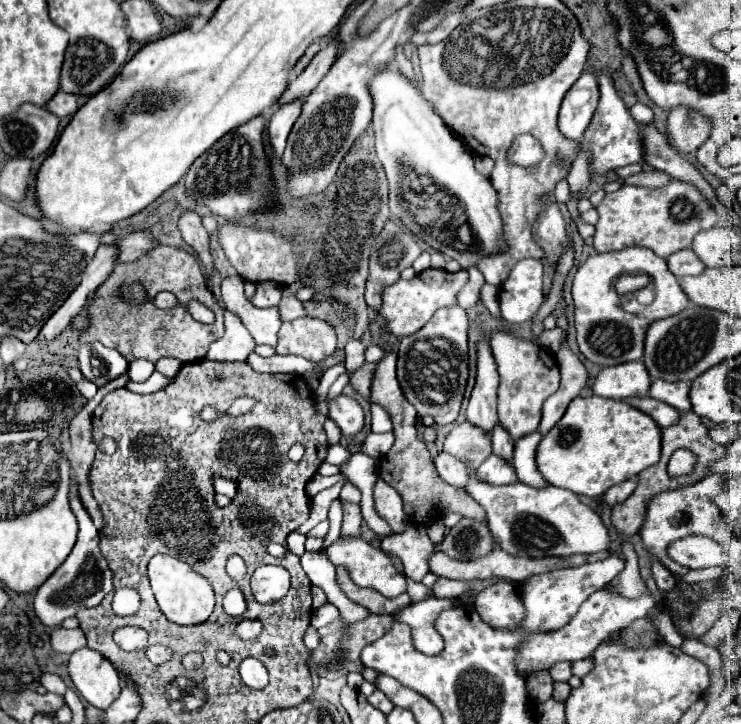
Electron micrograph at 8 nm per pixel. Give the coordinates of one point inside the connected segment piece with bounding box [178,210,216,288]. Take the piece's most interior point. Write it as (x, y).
(190, 225)

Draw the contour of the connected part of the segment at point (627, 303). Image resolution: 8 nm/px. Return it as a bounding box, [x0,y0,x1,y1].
[572,248,688,366]

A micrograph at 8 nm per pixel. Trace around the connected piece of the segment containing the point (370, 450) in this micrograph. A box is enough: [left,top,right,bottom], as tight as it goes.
[362,434,394,458]

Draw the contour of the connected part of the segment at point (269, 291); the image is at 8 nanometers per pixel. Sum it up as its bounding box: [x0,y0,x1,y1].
[252,282,282,308]

